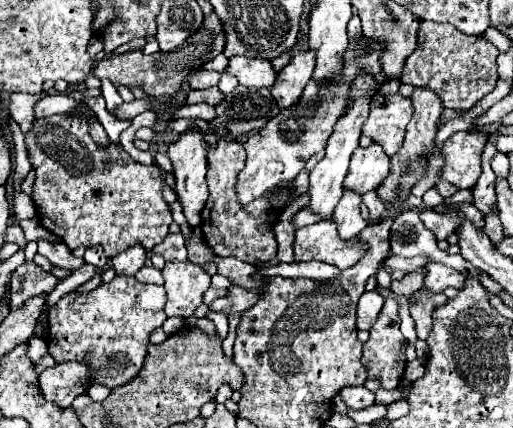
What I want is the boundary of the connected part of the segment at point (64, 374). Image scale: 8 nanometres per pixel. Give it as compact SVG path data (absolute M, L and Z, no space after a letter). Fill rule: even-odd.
M70 360L46 368L40 374L40 390L46 400L60 404L60 408L72 406L72 400L80 394L86 394L94 384L88 364Z

